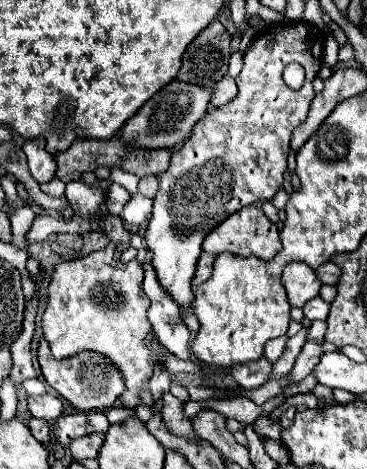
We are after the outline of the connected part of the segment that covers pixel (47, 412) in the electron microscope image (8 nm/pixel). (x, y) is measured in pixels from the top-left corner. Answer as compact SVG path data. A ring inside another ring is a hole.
M42 394L42 396L28 396L28 410L34 418L42 418L54 422L60 416L62 402L56 396Z

